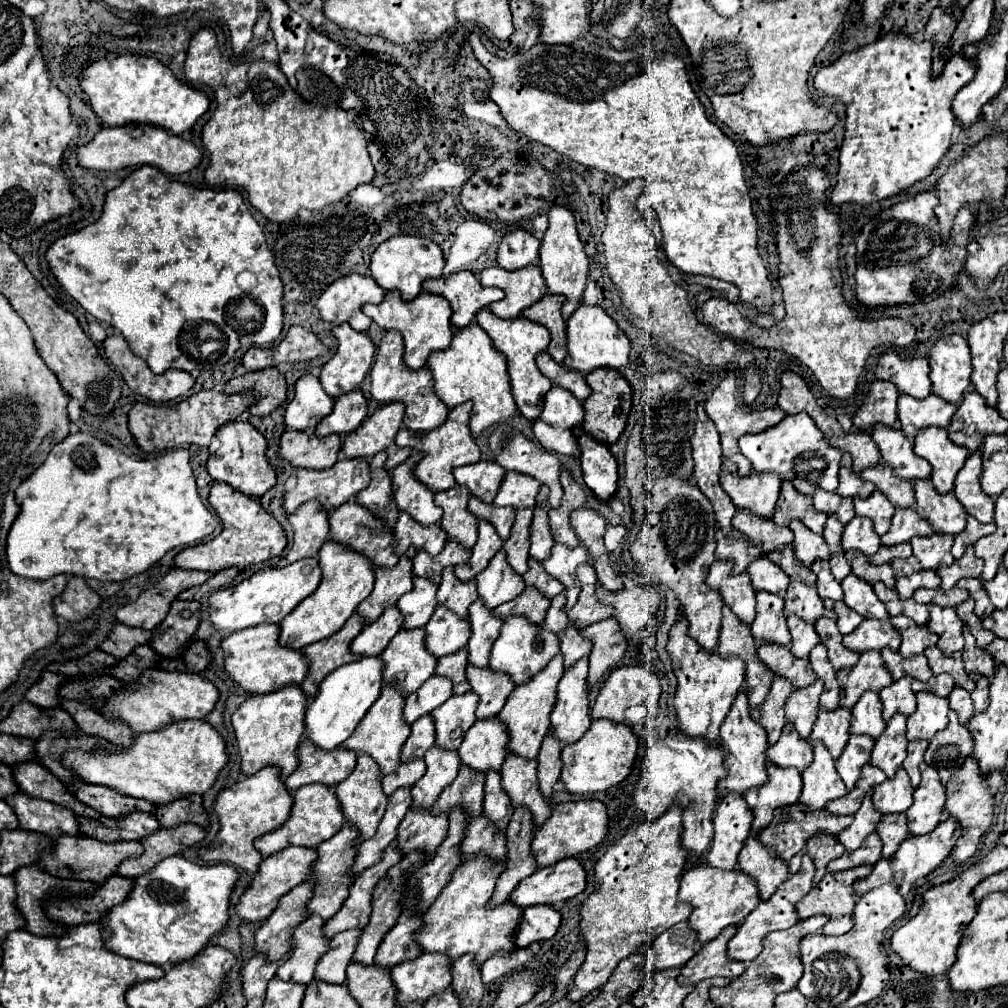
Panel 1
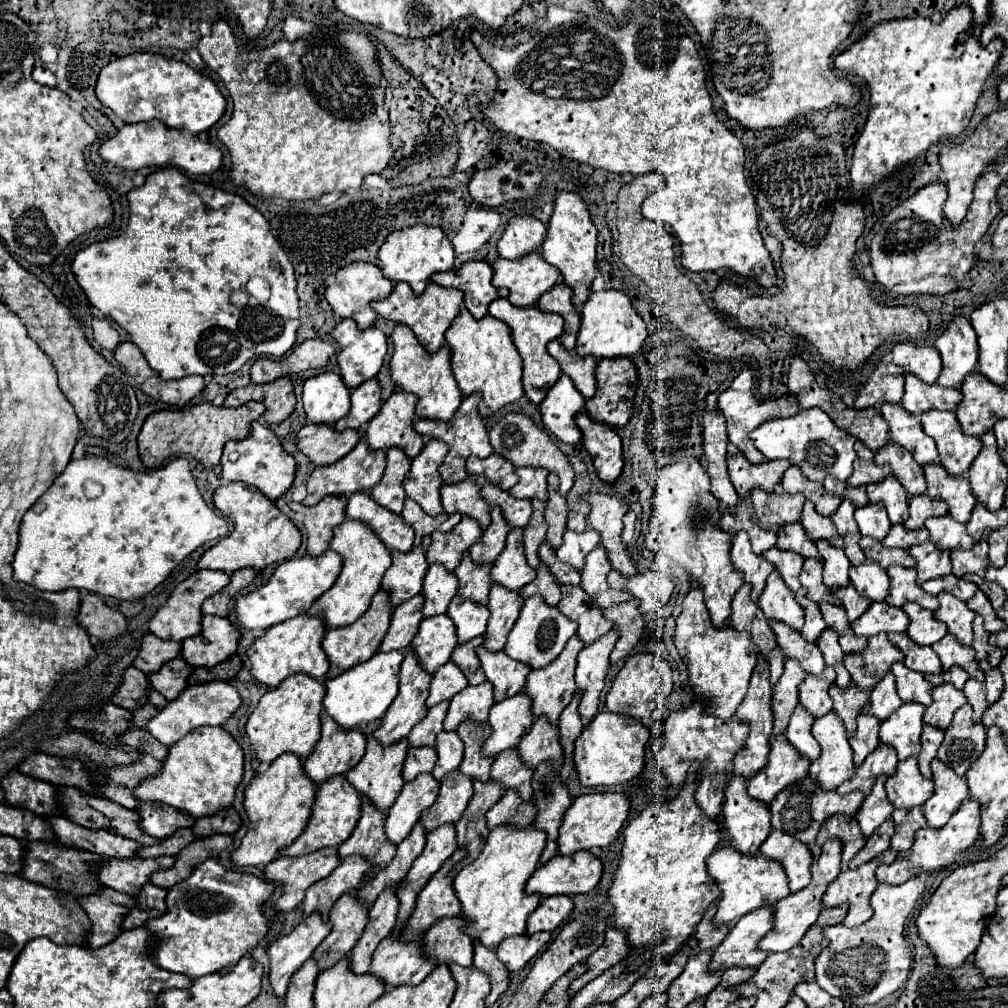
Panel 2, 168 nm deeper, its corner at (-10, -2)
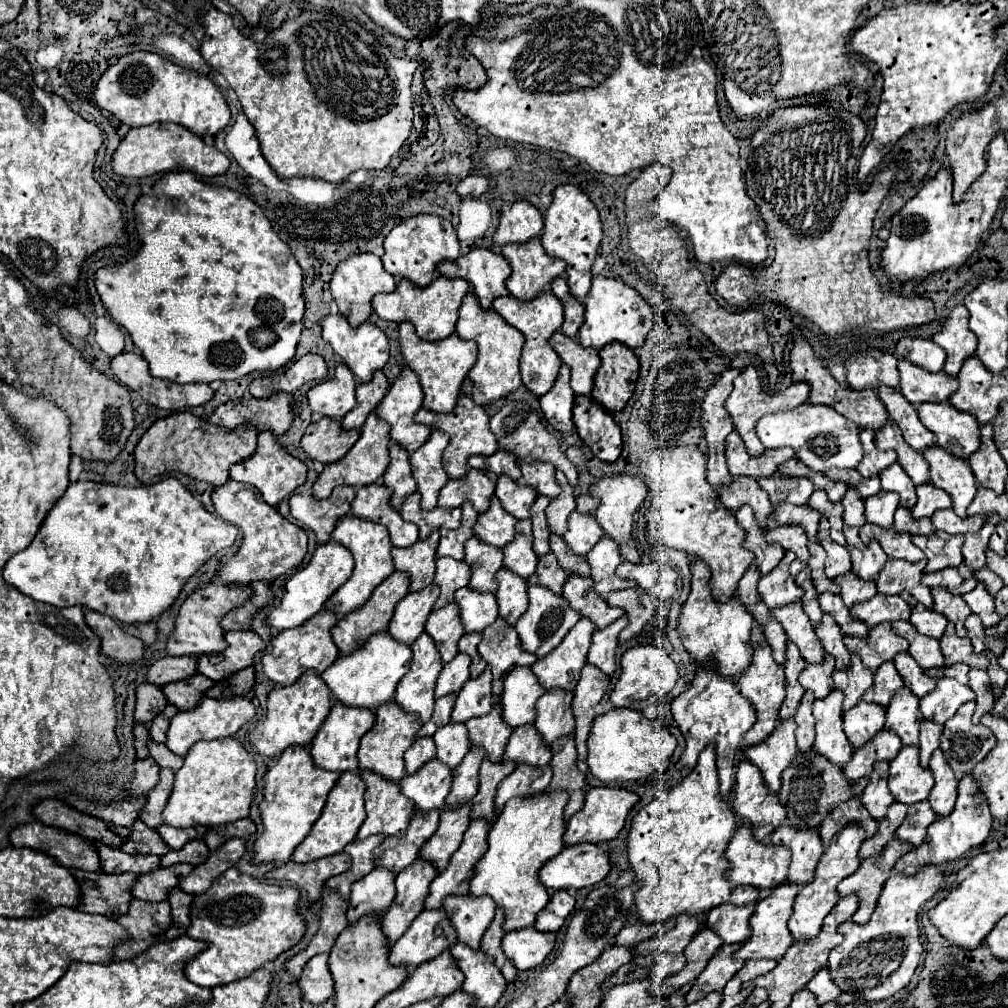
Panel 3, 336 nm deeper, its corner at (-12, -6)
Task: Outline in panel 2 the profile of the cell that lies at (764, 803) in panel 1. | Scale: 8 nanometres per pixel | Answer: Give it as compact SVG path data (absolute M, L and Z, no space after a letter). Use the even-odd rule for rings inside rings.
M785 734L779 738L771 736L769 760L755 778L749 778L749 794L765 804L771 804L773 798L791 782L803 778L809 770L807 758L799 758L799 752L785 740Z

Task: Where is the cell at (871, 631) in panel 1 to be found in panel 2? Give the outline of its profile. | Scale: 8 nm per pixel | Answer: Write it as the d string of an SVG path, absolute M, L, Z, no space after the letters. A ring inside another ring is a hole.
M873 602L867 608L863 618L851 622L851 628L857 636L875 636L879 632L905 632L909 618L901 608L893 608L887 602Z

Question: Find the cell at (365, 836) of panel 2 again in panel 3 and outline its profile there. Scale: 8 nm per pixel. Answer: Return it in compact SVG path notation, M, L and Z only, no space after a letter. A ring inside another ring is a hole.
M361 772L361 778L367 784L365 790L367 820L359 828L355 840L365 840L373 834L385 834L387 838L405 836L413 814L413 802L409 802L409 798L401 794L399 784L385 782L385 778L381 778L379 774Z

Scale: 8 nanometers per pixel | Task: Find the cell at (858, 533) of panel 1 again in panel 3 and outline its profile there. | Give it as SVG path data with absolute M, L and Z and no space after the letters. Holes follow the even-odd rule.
M879 492L873 498L865 500L865 518L869 524L875 524L879 528L891 528L893 526L893 514L897 510L897 494L893 492Z

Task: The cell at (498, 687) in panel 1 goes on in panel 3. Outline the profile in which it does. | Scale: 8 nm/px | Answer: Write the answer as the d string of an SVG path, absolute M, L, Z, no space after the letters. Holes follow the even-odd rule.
M497 618L491 626L483 630L483 640L479 644L479 654L487 662L493 674L493 694L503 694L503 678L517 666L533 666L537 656L521 650L517 632L513 626L505 626Z

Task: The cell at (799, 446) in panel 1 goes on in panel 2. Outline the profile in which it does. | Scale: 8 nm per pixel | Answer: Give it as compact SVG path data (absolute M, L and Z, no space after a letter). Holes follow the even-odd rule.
M807 408L799 410L791 418L775 418L771 422L763 422L755 432L749 434L749 438L767 460L787 458L791 464L799 466L809 480L815 482L823 482L825 476L847 480L853 472L853 460L857 458L857 452L853 450L855 438L841 430L821 408Z

